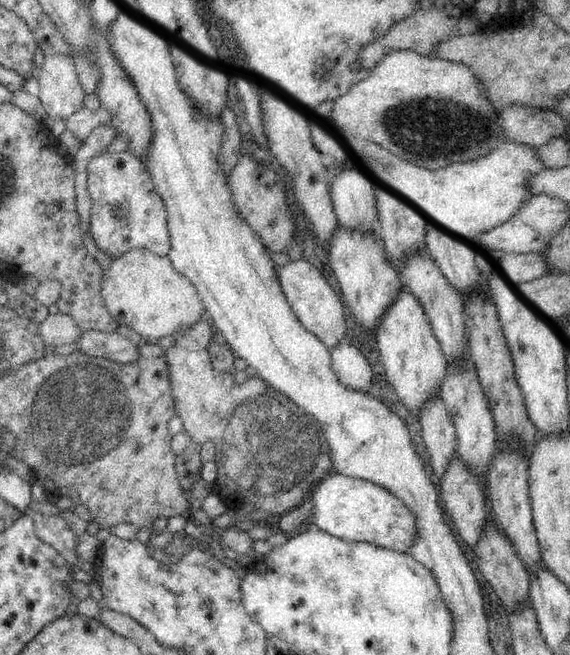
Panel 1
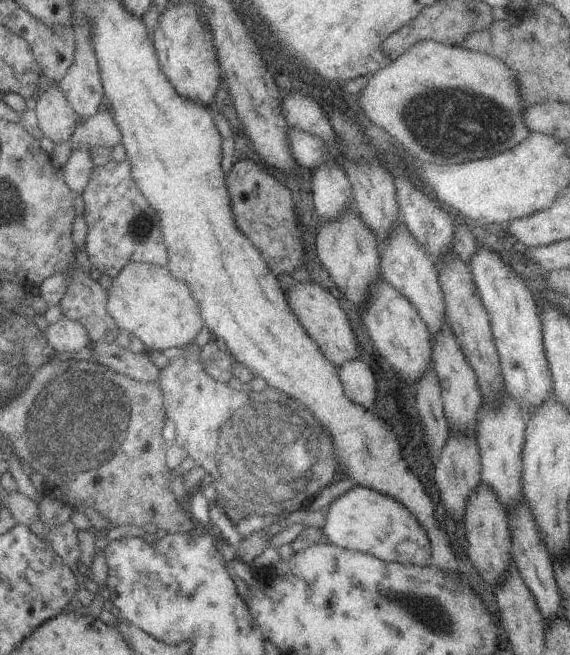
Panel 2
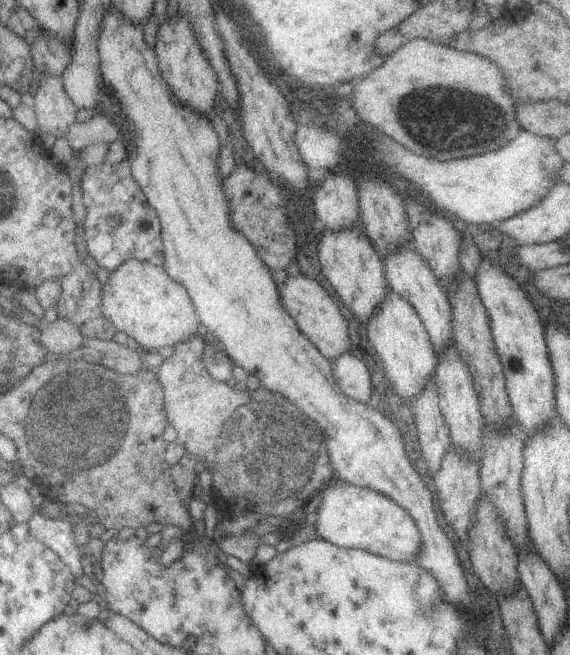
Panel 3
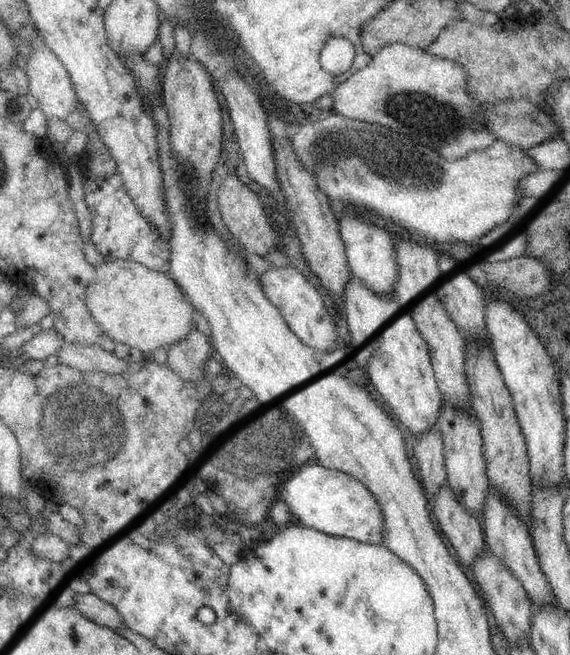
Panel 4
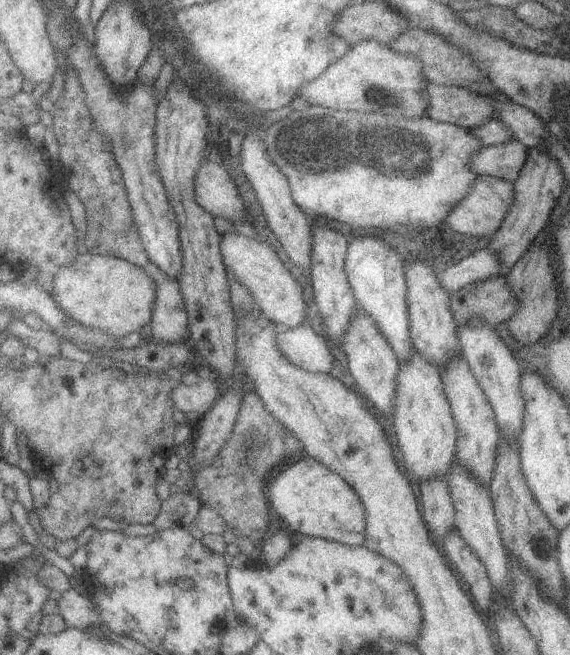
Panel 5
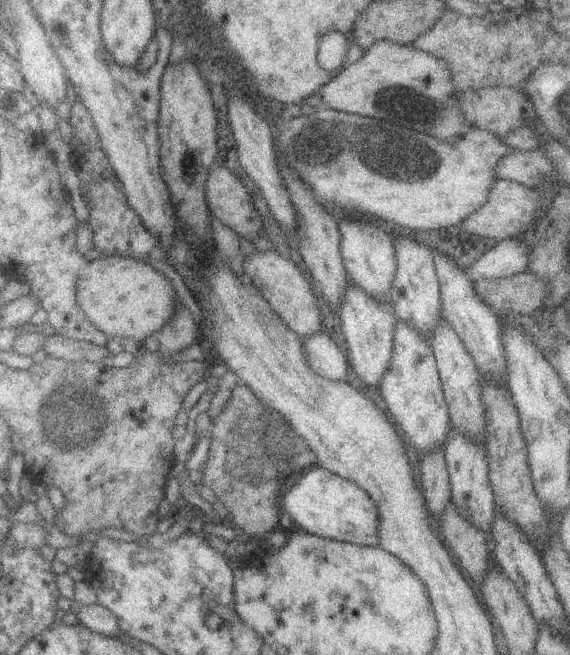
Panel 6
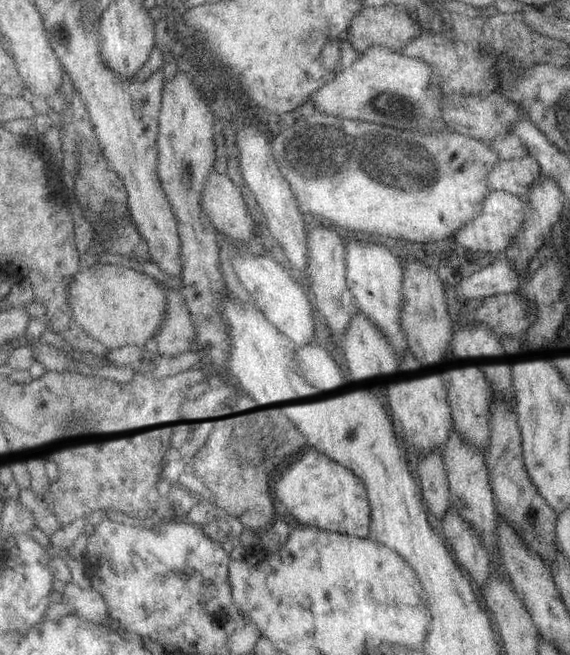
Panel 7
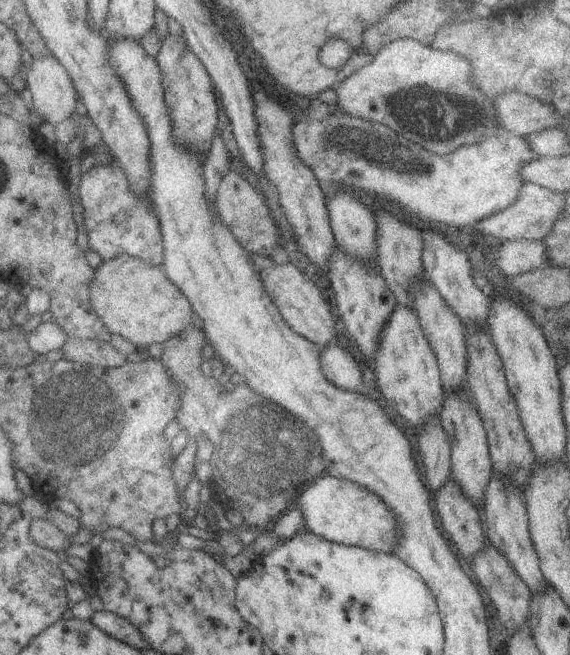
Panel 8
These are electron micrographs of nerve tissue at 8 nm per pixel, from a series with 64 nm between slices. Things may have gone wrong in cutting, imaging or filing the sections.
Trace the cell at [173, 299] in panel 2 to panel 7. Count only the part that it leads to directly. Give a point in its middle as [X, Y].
[118, 306]

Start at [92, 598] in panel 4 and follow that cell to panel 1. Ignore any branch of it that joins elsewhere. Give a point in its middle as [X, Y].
[122, 624]

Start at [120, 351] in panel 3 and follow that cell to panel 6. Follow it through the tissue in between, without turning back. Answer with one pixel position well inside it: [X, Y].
[59, 347]

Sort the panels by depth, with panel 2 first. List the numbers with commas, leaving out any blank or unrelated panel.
2, 3, 1, 8, 4, 6, 7, 5

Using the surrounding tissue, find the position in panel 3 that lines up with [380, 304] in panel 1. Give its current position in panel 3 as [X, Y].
[375, 311]

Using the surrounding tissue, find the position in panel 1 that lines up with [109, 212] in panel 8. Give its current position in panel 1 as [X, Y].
[115, 203]

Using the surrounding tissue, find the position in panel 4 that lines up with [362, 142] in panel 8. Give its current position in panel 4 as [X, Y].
[367, 148]

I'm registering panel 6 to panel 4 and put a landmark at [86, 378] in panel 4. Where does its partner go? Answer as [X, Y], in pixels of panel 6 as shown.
[80, 371]

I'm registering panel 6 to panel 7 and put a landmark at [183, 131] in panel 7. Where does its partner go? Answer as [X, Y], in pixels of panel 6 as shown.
[182, 124]

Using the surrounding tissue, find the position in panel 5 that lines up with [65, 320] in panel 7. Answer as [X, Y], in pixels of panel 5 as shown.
[64, 311]

